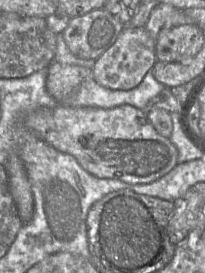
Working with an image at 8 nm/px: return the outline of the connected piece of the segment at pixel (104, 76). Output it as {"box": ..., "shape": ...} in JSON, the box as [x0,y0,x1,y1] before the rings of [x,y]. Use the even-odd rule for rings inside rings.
{"box":[92,25,157,90],"shape":[[[125,25],[116,41],[94,61],[92,77],[109,89],[130,90],[137,87],[148,71],[152,71],[157,62],[155,40],[146,27],[130,27]]]}

